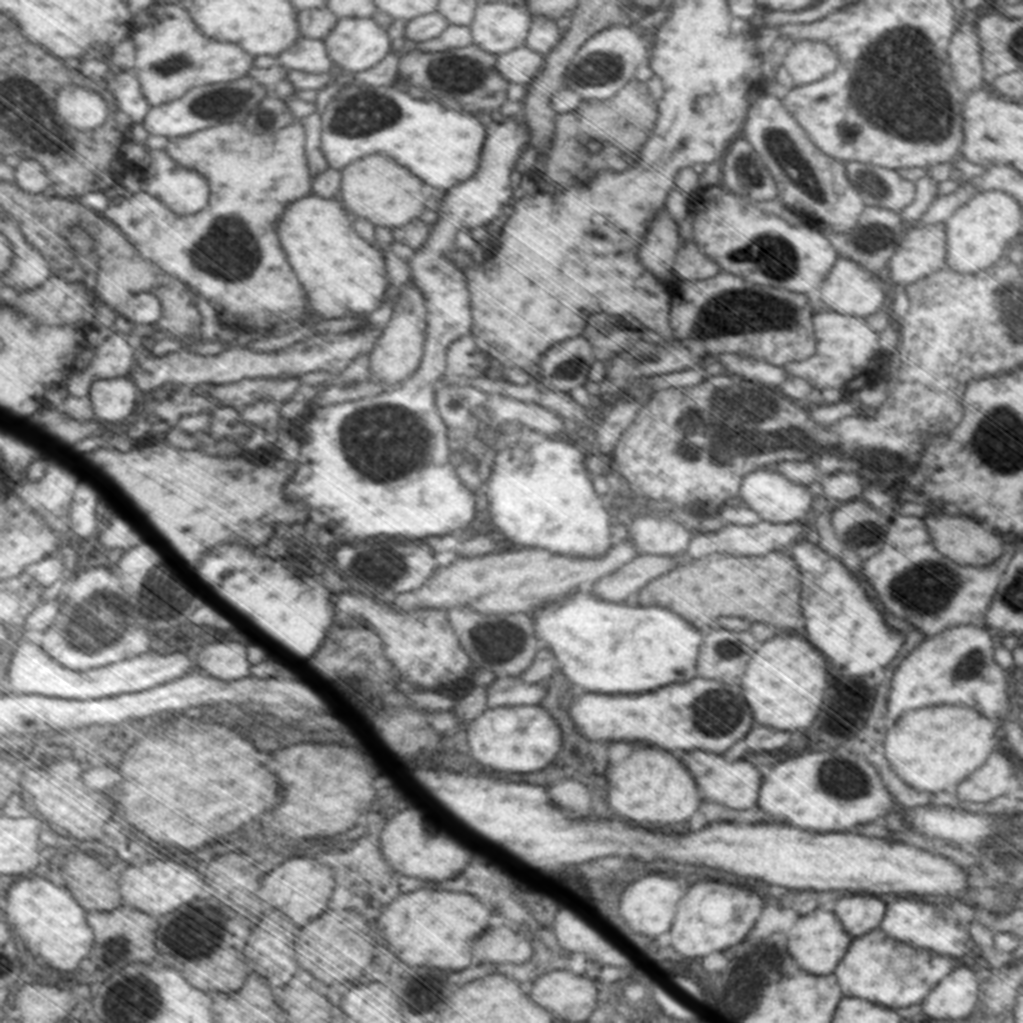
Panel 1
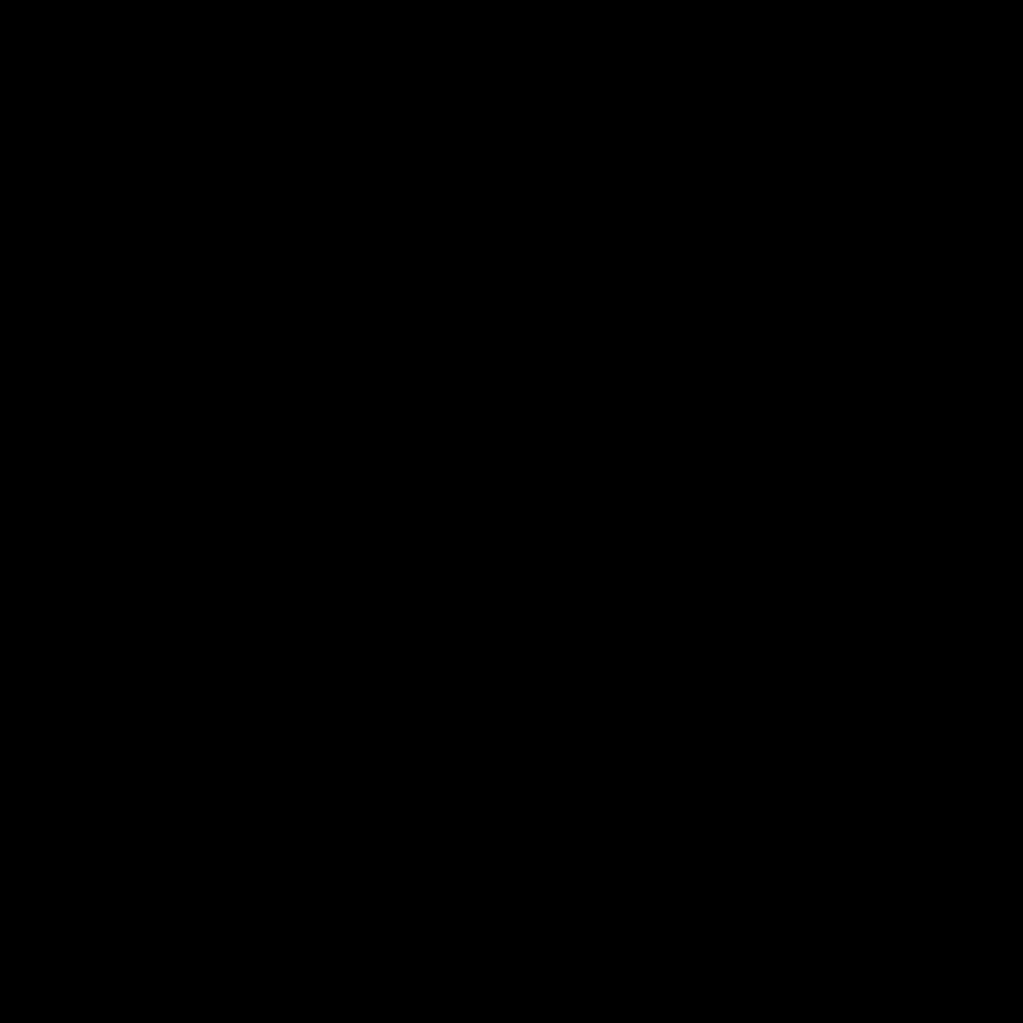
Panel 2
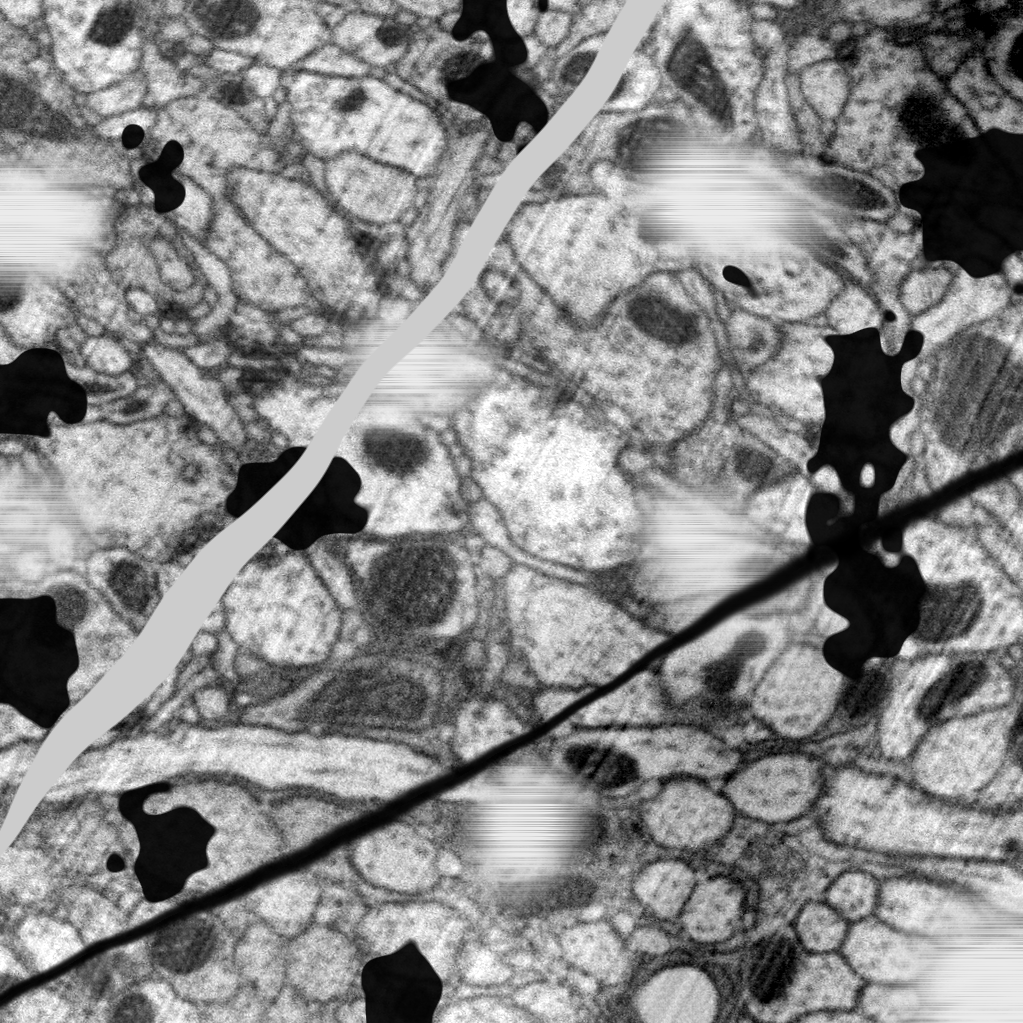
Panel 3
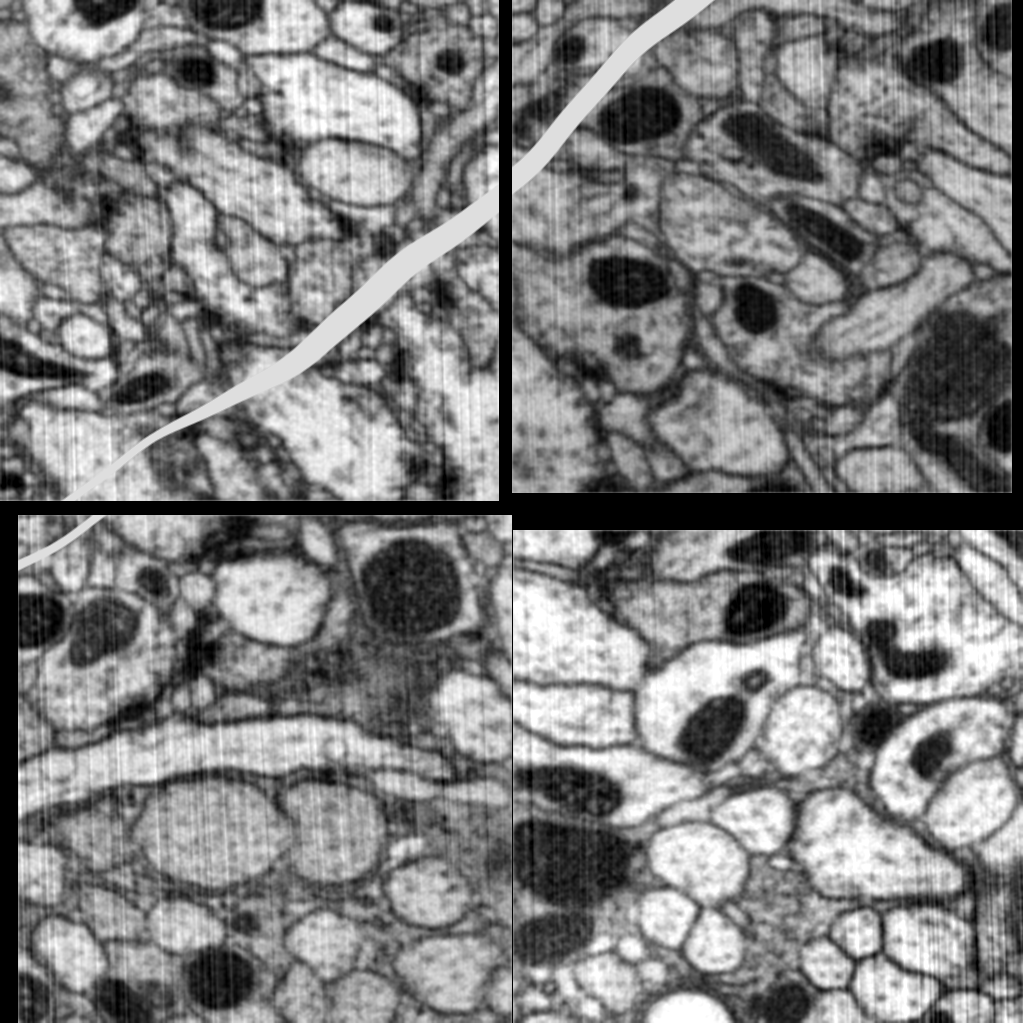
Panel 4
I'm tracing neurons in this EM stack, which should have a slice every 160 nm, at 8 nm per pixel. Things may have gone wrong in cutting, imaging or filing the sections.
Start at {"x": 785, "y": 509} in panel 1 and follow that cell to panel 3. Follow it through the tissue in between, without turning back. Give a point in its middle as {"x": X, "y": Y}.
{"x": 795, "y": 509}

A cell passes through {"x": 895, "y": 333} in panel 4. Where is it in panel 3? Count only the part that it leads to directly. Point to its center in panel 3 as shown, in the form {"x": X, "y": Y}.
{"x": 978, "y": 292}

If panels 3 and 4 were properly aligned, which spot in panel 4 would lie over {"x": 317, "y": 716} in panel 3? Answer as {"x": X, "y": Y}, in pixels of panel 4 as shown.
{"x": 319, "y": 701}

